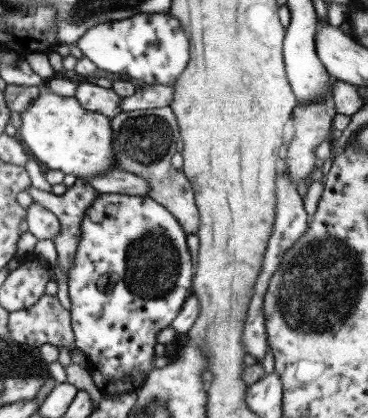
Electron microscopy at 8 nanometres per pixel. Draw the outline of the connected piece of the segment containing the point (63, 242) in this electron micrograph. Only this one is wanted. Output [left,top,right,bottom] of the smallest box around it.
[28,178,100,274]

